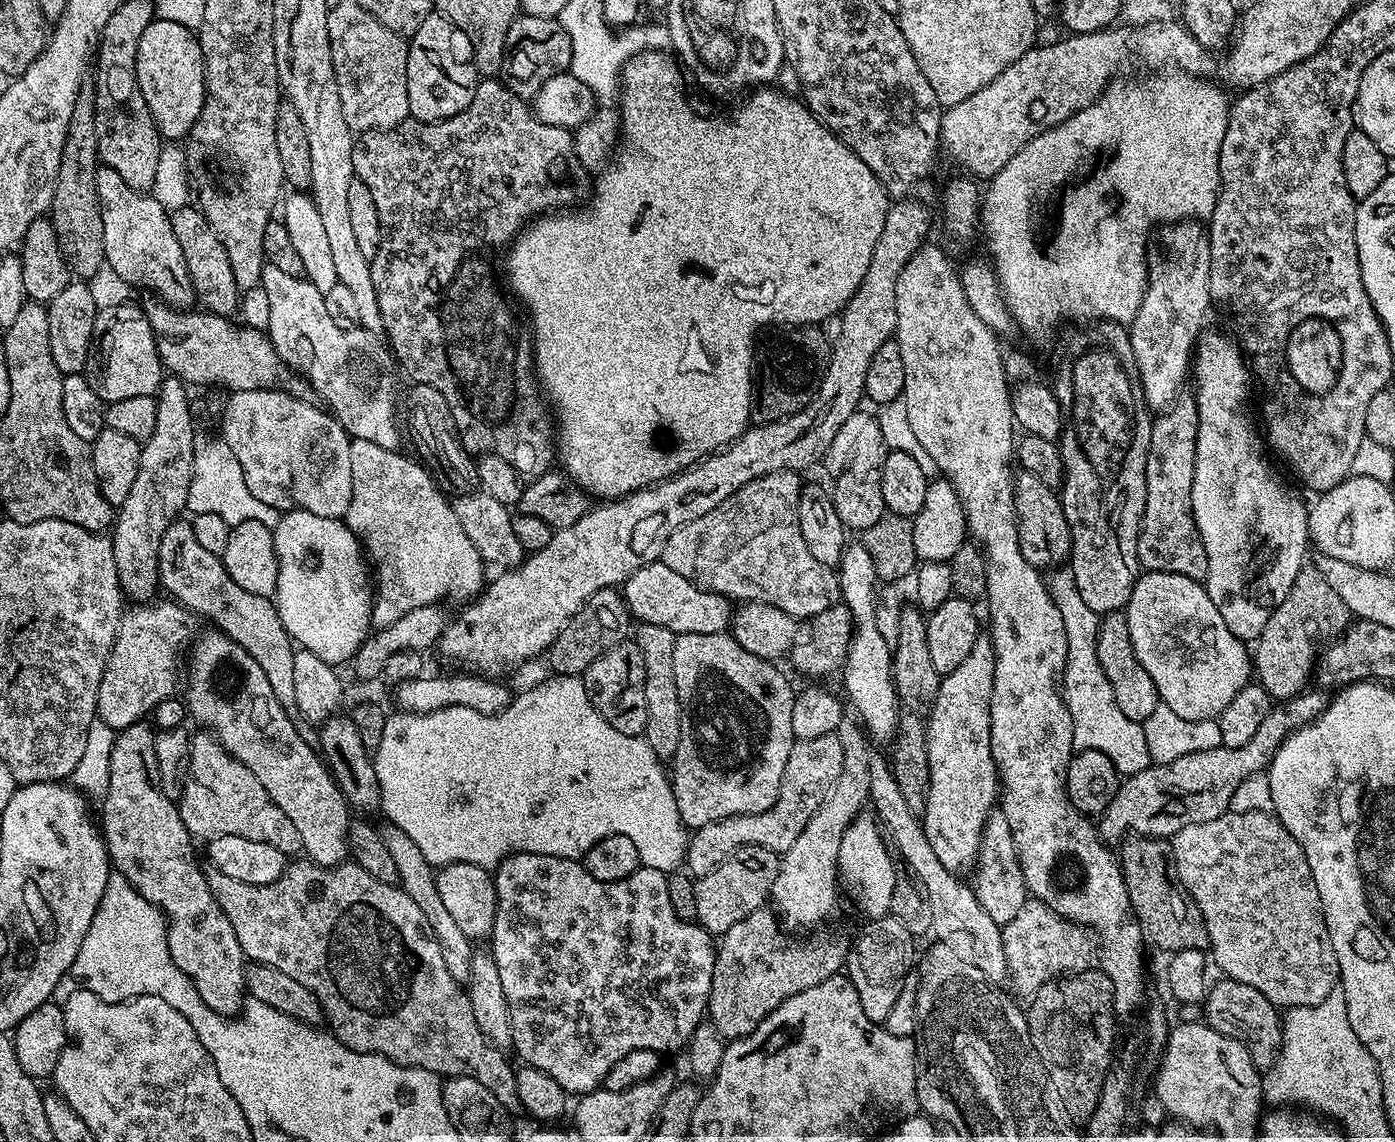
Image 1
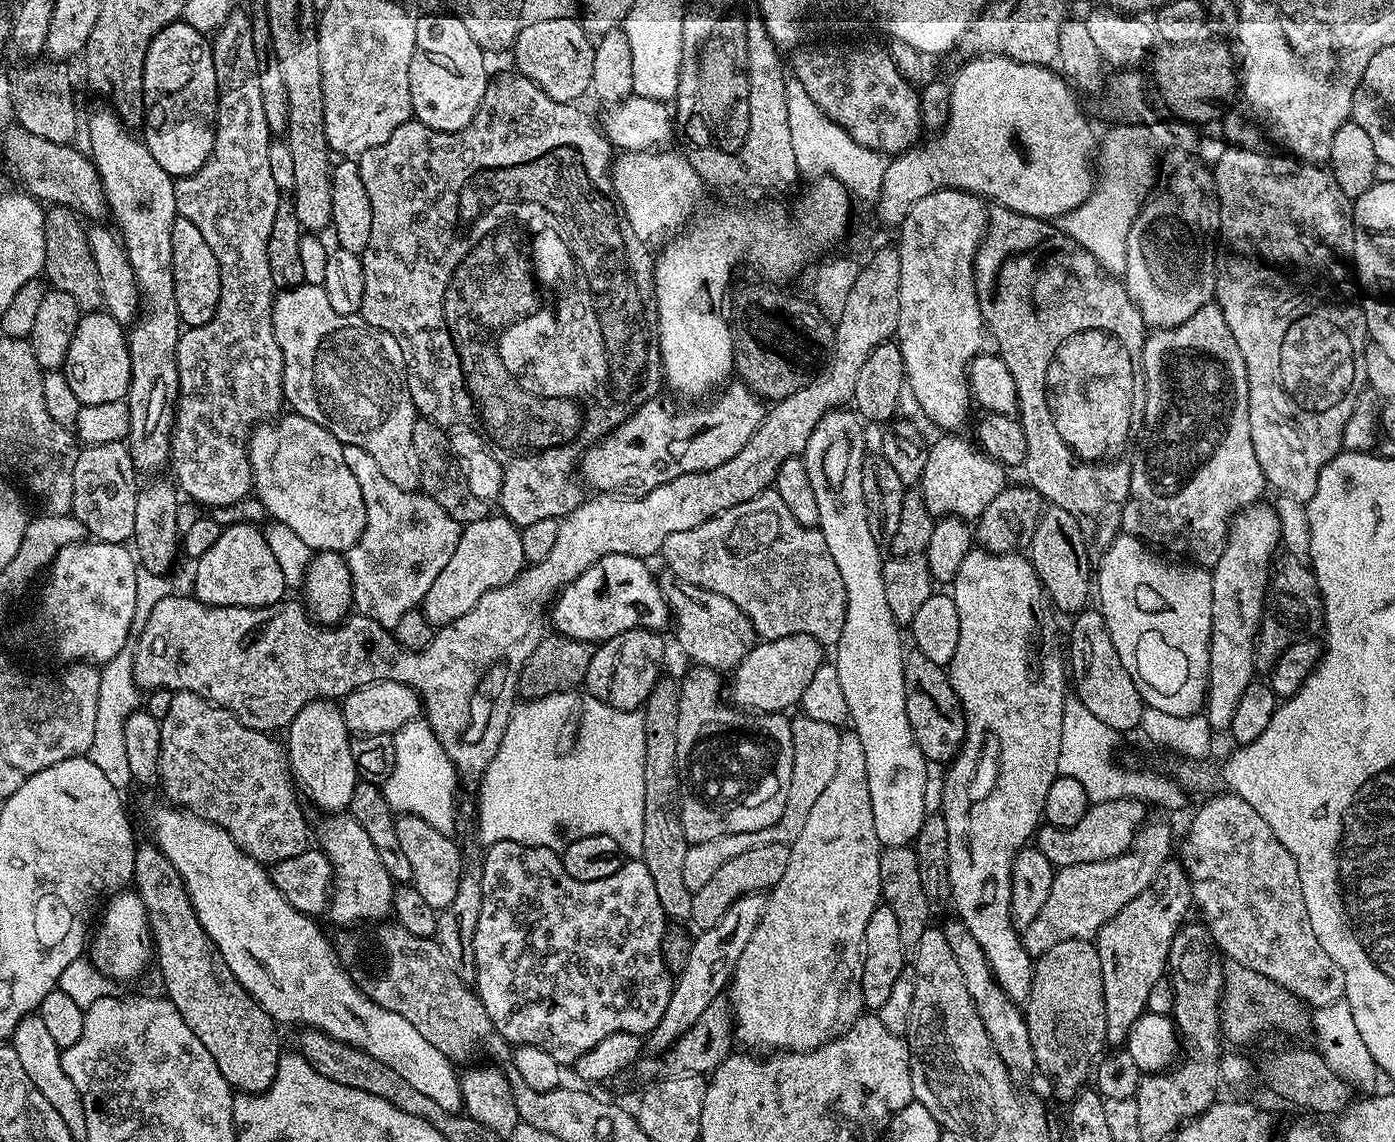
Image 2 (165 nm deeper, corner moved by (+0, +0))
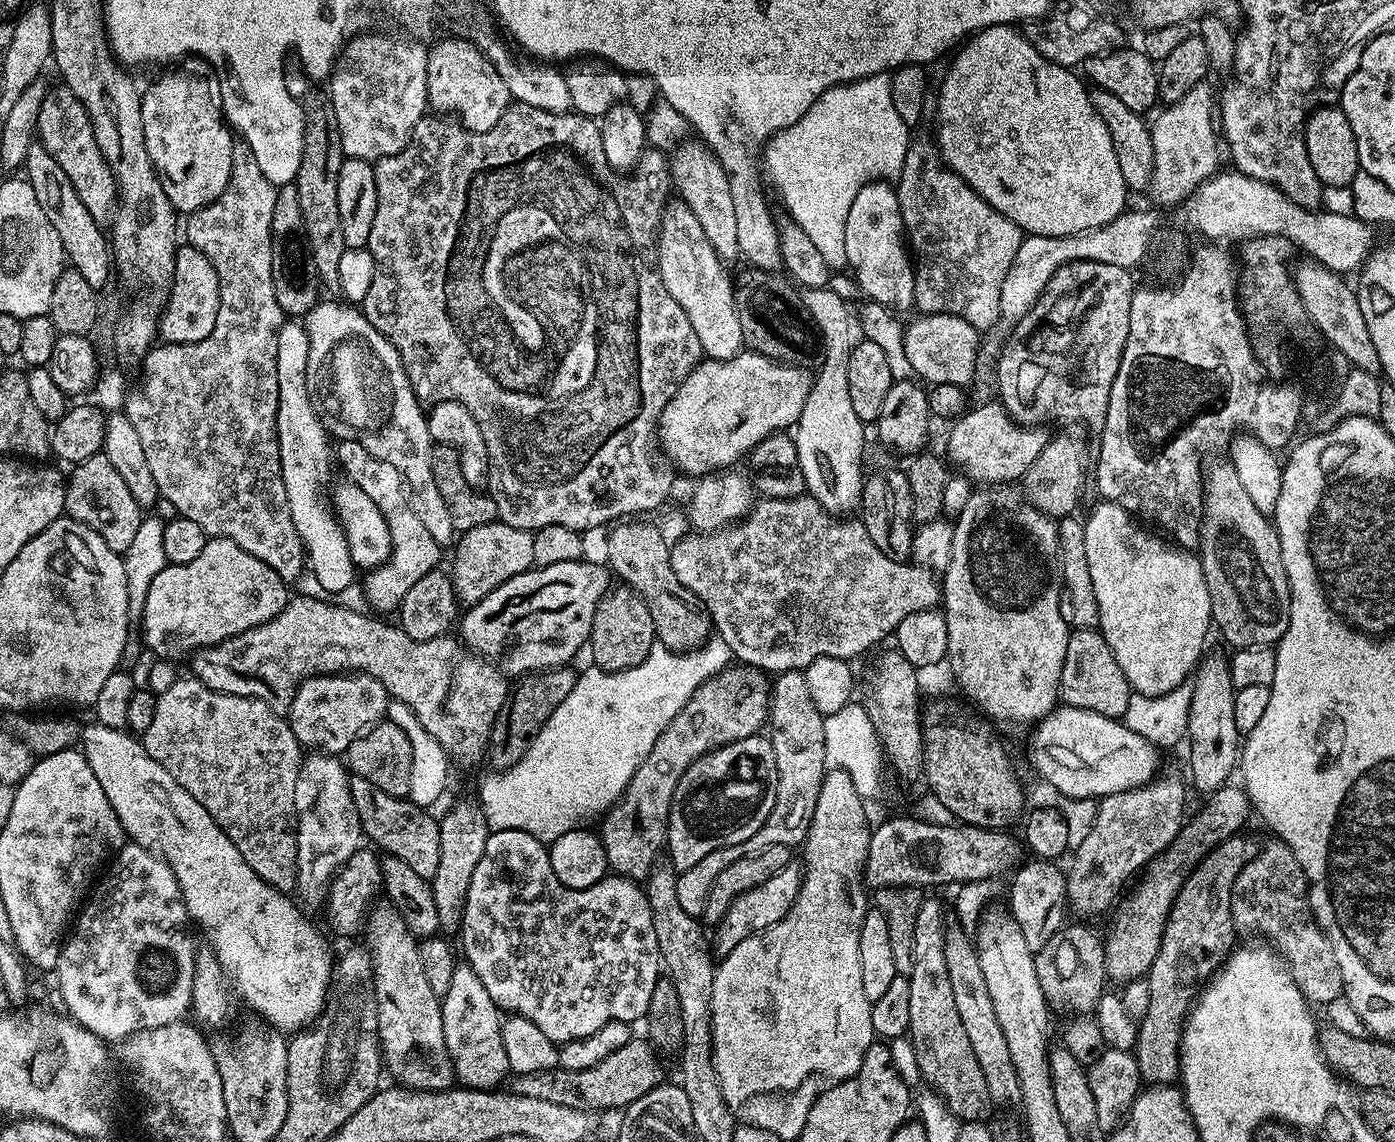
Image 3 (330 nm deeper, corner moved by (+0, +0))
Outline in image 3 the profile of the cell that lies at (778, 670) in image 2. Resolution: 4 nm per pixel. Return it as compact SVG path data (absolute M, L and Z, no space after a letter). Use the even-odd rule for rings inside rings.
M732 666L701 686L690 702L682 706L670 726L662 730L658 742L654 742L654 750L650 750L642 766L636 768L634 778L630 778L620 799L599 821L598 835L606 850L608 867L615 875L637 882L647 881L666 848L668 815L682 774L708 752L757 735L765 727L769 703L769 677L754 668Z

